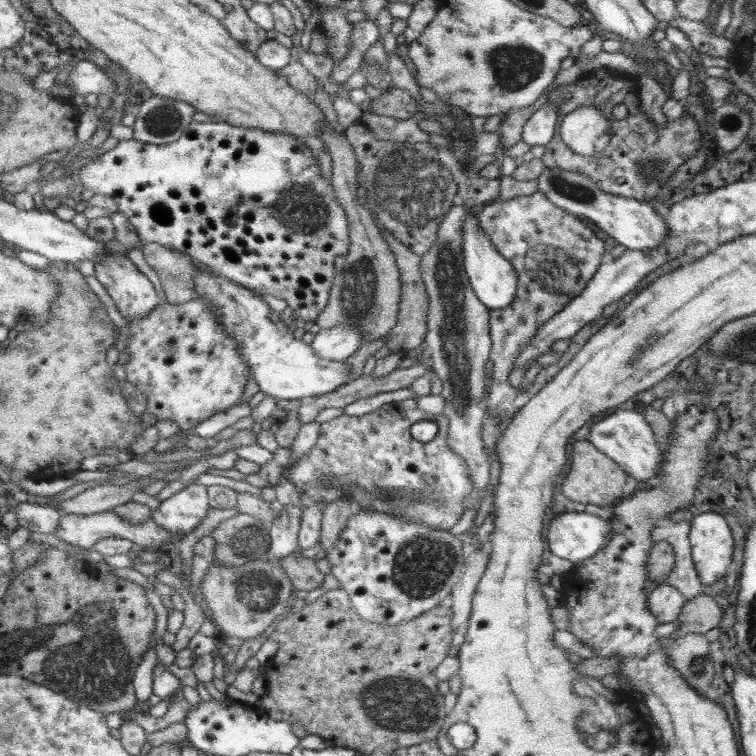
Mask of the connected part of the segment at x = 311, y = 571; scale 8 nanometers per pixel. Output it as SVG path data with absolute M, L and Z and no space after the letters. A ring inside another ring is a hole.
M297 550L286 558L280 559L278 563L285 570L291 585L298 591L321 588L325 574L318 570L314 558L307 558L299 553Z

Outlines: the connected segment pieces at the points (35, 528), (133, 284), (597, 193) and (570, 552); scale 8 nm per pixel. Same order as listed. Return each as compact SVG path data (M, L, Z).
M19 503L16 508L11 508L16 511L16 516L18 518L20 528L27 528L32 532L42 532L46 534L50 534L55 532L58 528L59 520L62 513L54 507L49 507L48 505L34 505L30 503Z
M108 254L102 260L95 263L95 276L108 292L108 296L114 300L116 308L124 319L146 317L158 306L160 298L154 286L143 273L136 269L128 255Z
M546 167L537 179L538 191L548 197L554 206L573 214L580 220L590 220L608 236L624 245L630 252L653 251L662 248L668 240L669 230L655 204L642 204L632 198L623 198L600 191L599 186L588 177L560 168Z
M586 511L553 514L547 529L550 552L574 564L592 558L611 537L609 520Z

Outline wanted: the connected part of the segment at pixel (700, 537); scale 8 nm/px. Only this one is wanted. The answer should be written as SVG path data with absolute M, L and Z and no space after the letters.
M700 513L691 518L689 541L694 568L705 585L716 584L732 562L734 541L721 514Z

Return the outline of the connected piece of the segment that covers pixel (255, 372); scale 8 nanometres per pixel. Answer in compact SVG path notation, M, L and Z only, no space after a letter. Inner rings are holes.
M202 270L193 278L193 289L197 297L205 296L216 305L225 331L237 340L241 357L245 358L254 380L267 396L286 400L317 397L352 380L351 374L355 370L346 360L320 358L311 345L297 340L292 328L287 327L279 314L271 311L249 288Z

